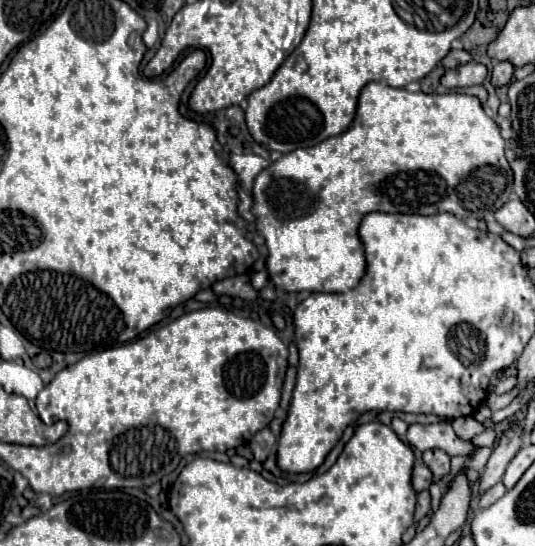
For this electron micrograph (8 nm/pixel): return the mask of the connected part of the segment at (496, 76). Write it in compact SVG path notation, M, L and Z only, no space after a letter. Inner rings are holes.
M502 61L502 63L494 63L494 69L492 69L492 85L498 89L498 87L504 87L512 81L514 77L514 65L508 63L508 61Z

